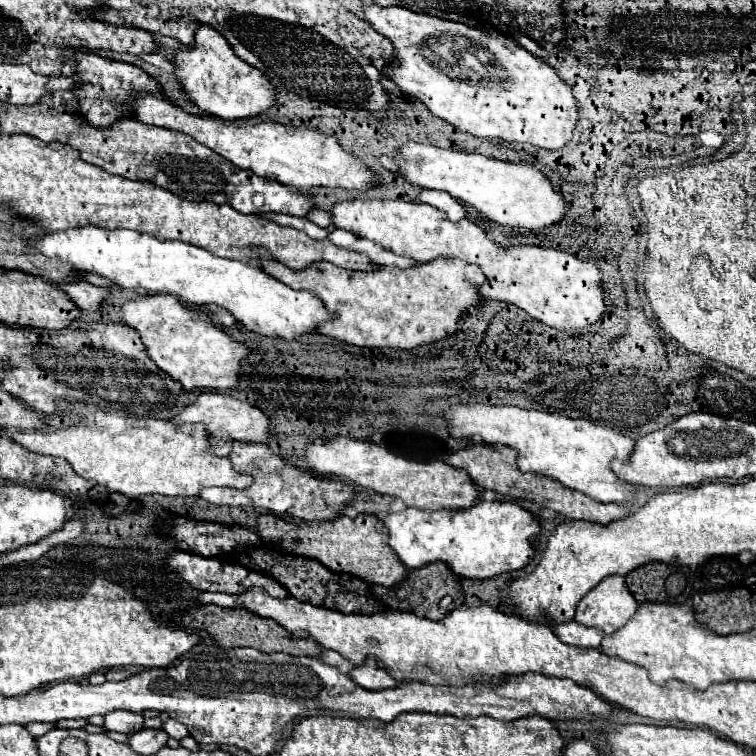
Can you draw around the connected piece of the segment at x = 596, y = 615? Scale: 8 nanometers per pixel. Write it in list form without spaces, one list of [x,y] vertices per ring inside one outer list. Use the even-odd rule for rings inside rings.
[[[612,575],[602,579],[578,605],[574,619],[582,625],[598,627],[604,633],[622,629],[638,609],[624,577]]]

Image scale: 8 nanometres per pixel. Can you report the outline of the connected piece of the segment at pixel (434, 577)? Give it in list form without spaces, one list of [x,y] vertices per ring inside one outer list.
[[[430,563],[422,569],[414,569],[408,573],[408,577],[402,583],[394,587],[376,587],[374,595],[380,597],[384,603],[388,603],[388,607],[392,609],[416,613],[432,621],[446,617],[450,611],[454,611],[464,603],[464,591],[460,587],[460,581],[450,571],[450,567],[446,567],[446,563]]]

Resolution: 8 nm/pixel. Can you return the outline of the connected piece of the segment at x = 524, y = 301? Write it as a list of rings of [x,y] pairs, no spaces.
[[[354,199],[354,201],[342,201],[334,205],[330,215],[338,229],[346,229],[358,237],[366,237],[382,245],[388,251],[416,259],[418,263],[428,263],[440,257],[448,257],[448,259],[462,259],[464,263],[482,267],[486,275],[486,283],[480,287],[480,293],[484,299],[498,299],[498,301],[512,303],[524,309],[530,317],[538,319],[544,325],[550,325],[556,329],[584,329],[596,323],[606,313],[604,291],[602,291],[604,289],[602,271],[596,259],[580,259],[568,251],[558,251],[552,247],[536,247],[536,245],[500,247],[494,241],[490,241],[486,233],[482,231],[482,227],[478,227],[470,219],[452,223],[442,211],[430,205],[424,205],[424,203],[406,203],[398,199],[384,199],[384,201],[382,199]]]

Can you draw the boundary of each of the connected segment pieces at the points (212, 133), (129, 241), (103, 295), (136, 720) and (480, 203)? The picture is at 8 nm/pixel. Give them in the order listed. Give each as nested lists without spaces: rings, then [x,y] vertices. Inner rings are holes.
[[[154,95],[136,97],[132,101],[136,119],[148,125],[166,127],[174,131],[182,131],[196,139],[198,143],[210,147],[230,163],[240,169],[252,169],[256,175],[278,179],[282,185],[306,191],[312,187],[340,187],[340,189],[356,189],[366,191],[380,183],[380,177],[354,153],[342,149],[334,137],[324,135],[316,129],[308,129],[304,125],[282,125],[274,121],[262,121],[258,125],[246,125],[244,121],[222,121],[218,117],[202,117],[188,113],[170,101]]]
[[[82,227],[48,233],[36,241],[36,247],[46,257],[56,257],[82,271],[98,273],[124,289],[144,289],[150,295],[174,295],[194,307],[216,303],[228,309],[248,331],[268,337],[292,341],[300,335],[314,333],[320,323],[334,319],[334,313],[330,313],[314,293],[294,291],[258,267],[218,257],[184,241],[162,241],[154,235],[128,229],[104,231],[98,227]]]
[[[74,281],[74,283],[58,283],[58,287],[62,291],[66,291],[74,303],[84,309],[84,311],[90,311],[90,313],[96,313],[96,311],[102,311],[104,307],[104,301],[110,297],[110,289],[104,289],[104,287],[94,287],[86,281]]]
[[[112,711],[106,715],[104,727],[108,731],[132,735],[134,731],[140,731],[144,727],[144,717],[140,713],[130,713],[130,711]]]
[[[414,141],[406,143],[394,157],[402,165],[402,175],[412,185],[446,191],[454,199],[472,205],[500,225],[524,227],[534,231],[550,227],[562,221],[566,215],[564,195],[556,191],[548,177],[534,165],[508,163],[464,151],[446,151],[434,145],[422,145]]]

